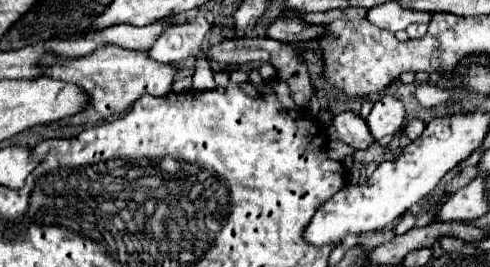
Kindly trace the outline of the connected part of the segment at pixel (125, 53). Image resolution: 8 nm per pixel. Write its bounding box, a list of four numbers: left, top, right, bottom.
[45,46,177,124]

